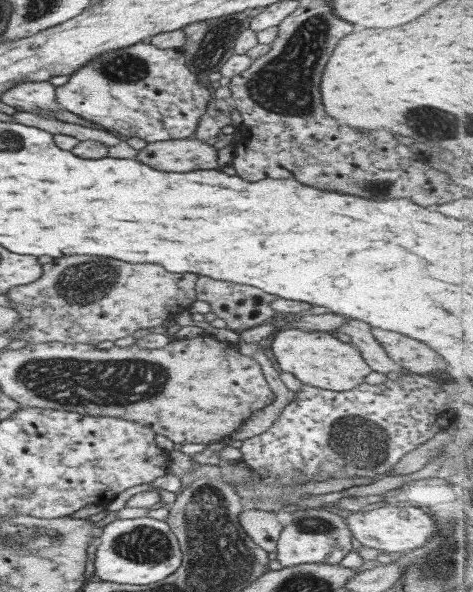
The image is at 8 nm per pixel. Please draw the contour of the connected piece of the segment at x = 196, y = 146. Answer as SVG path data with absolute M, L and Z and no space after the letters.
M191 137L147 143L135 155L139 162L165 172L218 168L217 150Z

